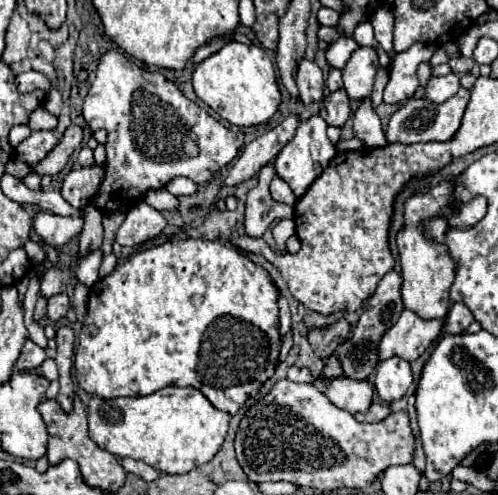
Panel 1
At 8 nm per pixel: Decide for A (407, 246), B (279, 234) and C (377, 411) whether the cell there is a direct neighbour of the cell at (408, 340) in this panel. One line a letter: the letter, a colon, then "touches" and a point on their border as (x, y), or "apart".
A: touches (421, 317)
B: apart
C: apart

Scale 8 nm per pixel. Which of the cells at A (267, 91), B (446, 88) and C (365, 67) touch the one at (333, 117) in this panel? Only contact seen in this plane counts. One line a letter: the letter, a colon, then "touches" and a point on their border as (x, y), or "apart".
A: apart
B: apart
C: touches (346, 92)

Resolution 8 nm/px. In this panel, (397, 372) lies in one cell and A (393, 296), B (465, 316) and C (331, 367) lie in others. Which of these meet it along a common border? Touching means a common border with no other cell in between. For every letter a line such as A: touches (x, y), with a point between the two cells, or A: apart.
A: touches (374, 369)
B: apart
C: apart

